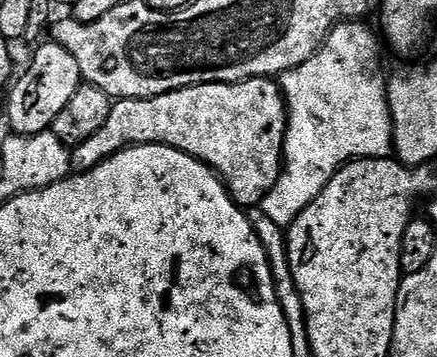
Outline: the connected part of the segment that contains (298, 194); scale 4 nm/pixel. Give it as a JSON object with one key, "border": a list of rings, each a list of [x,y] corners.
{"border":[[[343,21],[334,26],[332,30],[328,33],[328,37],[326,40],[322,42],[321,47],[315,51],[312,57],[308,57],[308,61],[304,61],[301,63],[299,67],[296,69],[288,69],[285,71],[280,77],[280,86],[282,89],[282,98],[286,100],[286,136],[284,137],[284,145],[282,146],[282,171],[278,174],[278,180],[276,181],[276,185],[272,185],[272,189],[268,194],[264,197],[264,201],[260,204],[260,212],[262,211],[262,215],[267,219],[269,226],[274,229],[288,229],[292,224],[296,221],[296,217],[300,217],[300,213],[304,213],[304,209],[308,209],[308,205],[312,205],[312,201],[316,201],[316,197],[320,197],[320,193],[326,188],[328,185],[328,181],[332,181],[332,177],[334,176],[335,171],[340,167],[346,166],[347,163],[353,163],[356,159],[388,159],[391,158],[393,149],[394,149],[394,122],[390,117],[390,102],[388,101],[388,97],[386,96],[386,88],[388,86],[388,75],[387,72],[382,72],[382,59],[378,56],[378,39],[379,36],[376,34],[374,36],[374,31],[370,27],[365,27],[365,22],[362,21]]]}

